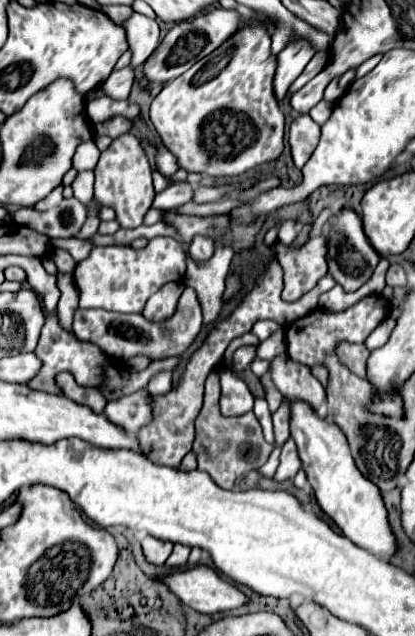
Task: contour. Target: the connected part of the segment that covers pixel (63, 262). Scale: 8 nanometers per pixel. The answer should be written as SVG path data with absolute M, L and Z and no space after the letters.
M55 249L55 251L51 253L51 259L57 263L57 267L59 267L61 273L73 273L73 269L75 269L75 261L73 261L73 257L71 257L67 251L63 251L63 249Z

